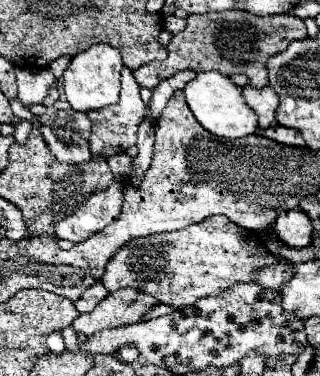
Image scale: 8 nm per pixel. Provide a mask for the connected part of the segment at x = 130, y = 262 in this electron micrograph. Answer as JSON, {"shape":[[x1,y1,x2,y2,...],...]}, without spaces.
{"shape":[[210,216,184,230,132,240,106,264,102,282,110,292,132,286,156,296,174,308,192,306,200,298,218,296,236,282,252,282,252,272,262,264,276,264,276,256,256,232,232,224,224,216]]}

